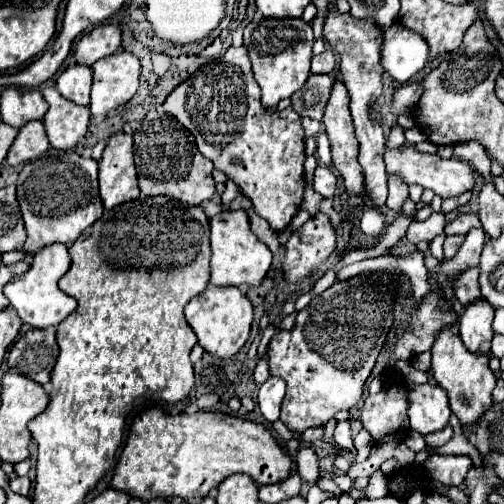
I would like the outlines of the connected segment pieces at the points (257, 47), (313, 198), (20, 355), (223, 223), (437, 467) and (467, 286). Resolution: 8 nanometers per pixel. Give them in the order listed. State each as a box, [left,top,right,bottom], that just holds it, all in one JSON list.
[[245,18,313,106],[301,172,323,216],[9,328,59,384],[209,210,271,286],[425,454,473,486],[453,268,481,306]]

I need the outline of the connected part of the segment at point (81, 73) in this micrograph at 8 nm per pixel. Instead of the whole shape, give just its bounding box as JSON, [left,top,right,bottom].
[57,64,91,106]

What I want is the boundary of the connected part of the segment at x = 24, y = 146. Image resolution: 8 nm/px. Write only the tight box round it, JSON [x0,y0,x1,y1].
[5,120,49,166]

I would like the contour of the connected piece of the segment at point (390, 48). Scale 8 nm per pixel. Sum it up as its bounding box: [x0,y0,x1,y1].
[381,24,429,82]

